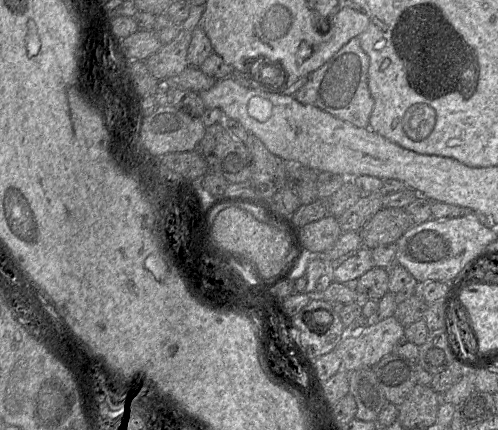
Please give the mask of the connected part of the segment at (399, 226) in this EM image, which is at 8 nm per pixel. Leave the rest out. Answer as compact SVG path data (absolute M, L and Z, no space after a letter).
M382 208L360 230L362 246L374 249L391 244L412 227L412 220L404 208Z

